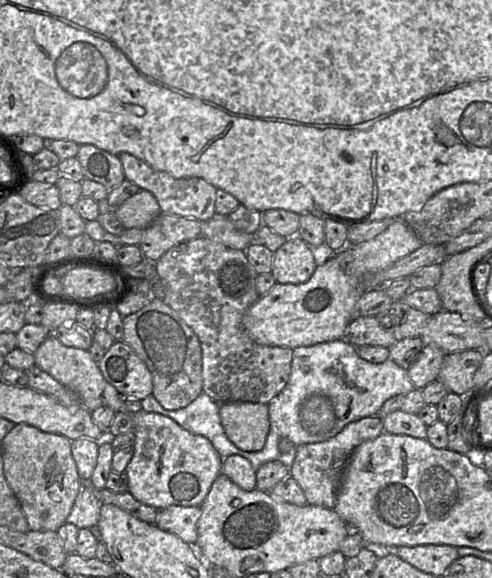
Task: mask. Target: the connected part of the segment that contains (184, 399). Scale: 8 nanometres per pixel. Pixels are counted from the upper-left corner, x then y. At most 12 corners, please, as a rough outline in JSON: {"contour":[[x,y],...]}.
{"contour":[[163,299],[123,317],[167,410],[203,392],[202,349]]}

